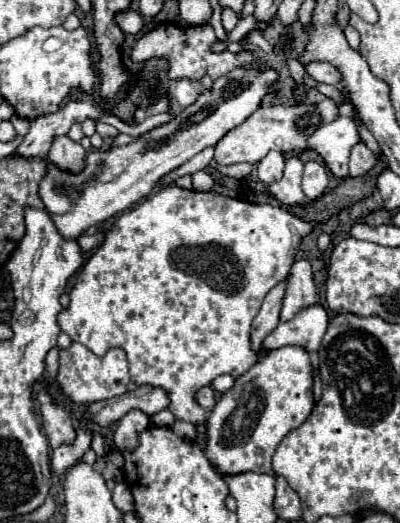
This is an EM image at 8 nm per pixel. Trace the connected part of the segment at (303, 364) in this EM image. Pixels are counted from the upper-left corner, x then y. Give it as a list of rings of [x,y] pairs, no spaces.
[[[288,345],[288,347],[280,347],[280,349],[272,349],[272,351],[266,351],[264,355],[260,355],[260,359],[250,367],[250,371],[248,373],[244,373],[242,377],[238,377],[238,381],[236,381],[236,385],[240,387],[240,397],[238,397],[238,401],[236,401],[236,397],[234,397],[234,391],[236,391],[236,387],[232,389],[232,391],[228,391],[228,393],[224,393],[222,397],[220,397],[220,401],[216,403],[216,407],[210,411],[210,417],[208,417],[208,421],[206,421],[206,425],[208,425],[208,443],[206,443],[206,457],[210,459],[210,463],[216,467],[216,471],[218,473],[230,473],[230,475],[234,475],[234,473],[244,473],[244,471],[254,471],[254,473],[266,473],[266,475],[274,475],[274,471],[272,471],[272,467],[270,467],[270,461],[272,461],[272,457],[274,457],[274,451],[276,451],[276,447],[278,447],[278,443],[284,439],[284,435],[288,435],[292,429],[298,429],[306,419],[308,419],[308,415],[310,415],[310,411],[312,411],[312,407],[314,407],[314,397],[312,397],[312,373],[314,373],[314,369],[312,369],[312,363],[310,363],[310,357],[308,357],[308,353],[306,353],[306,349],[304,347],[300,347],[300,345]]]

